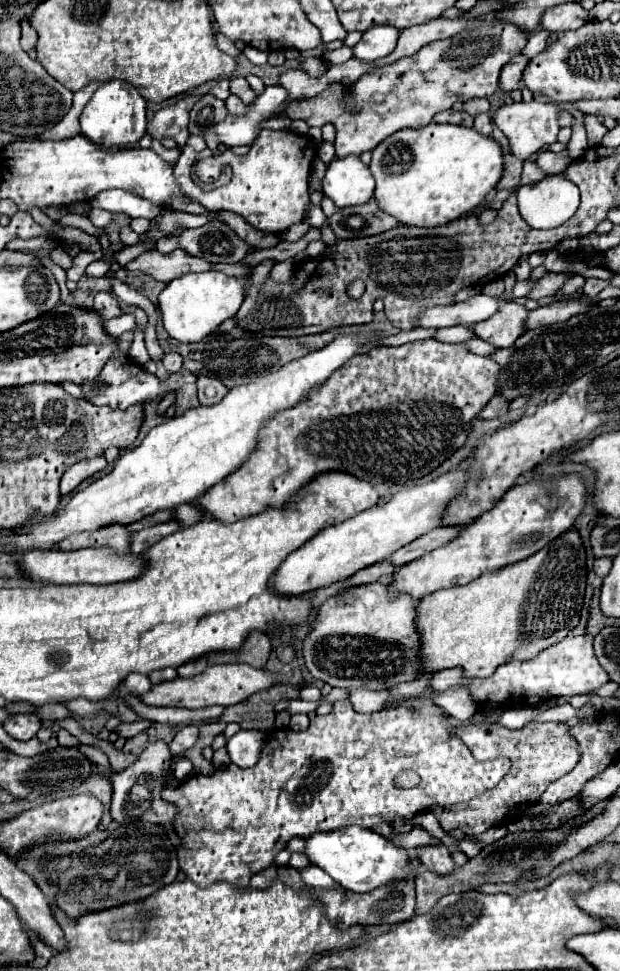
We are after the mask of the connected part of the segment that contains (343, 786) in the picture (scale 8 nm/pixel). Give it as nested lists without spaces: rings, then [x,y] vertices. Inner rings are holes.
[[[430,695],[402,701],[398,707],[384,709],[378,713],[362,715],[344,701],[336,701],[328,715],[316,715],[306,731],[276,729],[270,732],[262,761],[250,769],[228,765],[212,775],[192,775],[176,789],[164,787],[162,801],[176,807],[174,831],[180,837],[178,865],[180,871],[196,885],[208,887],[216,881],[230,885],[250,883],[250,877],[272,867],[276,855],[294,837],[306,839],[314,833],[326,833],[342,829],[346,825],[372,827],[376,823],[392,823],[396,819],[412,819],[416,813],[432,805],[454,805],[464,803],[480,793],[494,789],[500,779],[508,773],[508,759],[474,761],[470,749],[450,735],[452,725],[438,705],[432,703]],[[400,771],[416,771],[420,783],[412,789],[394,787],[394,777]]]

